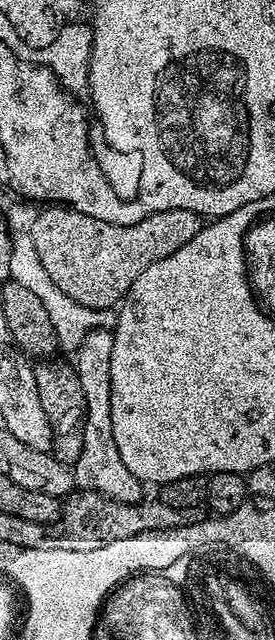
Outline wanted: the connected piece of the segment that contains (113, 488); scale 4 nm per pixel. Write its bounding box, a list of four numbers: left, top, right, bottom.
[72,329,144,502]

